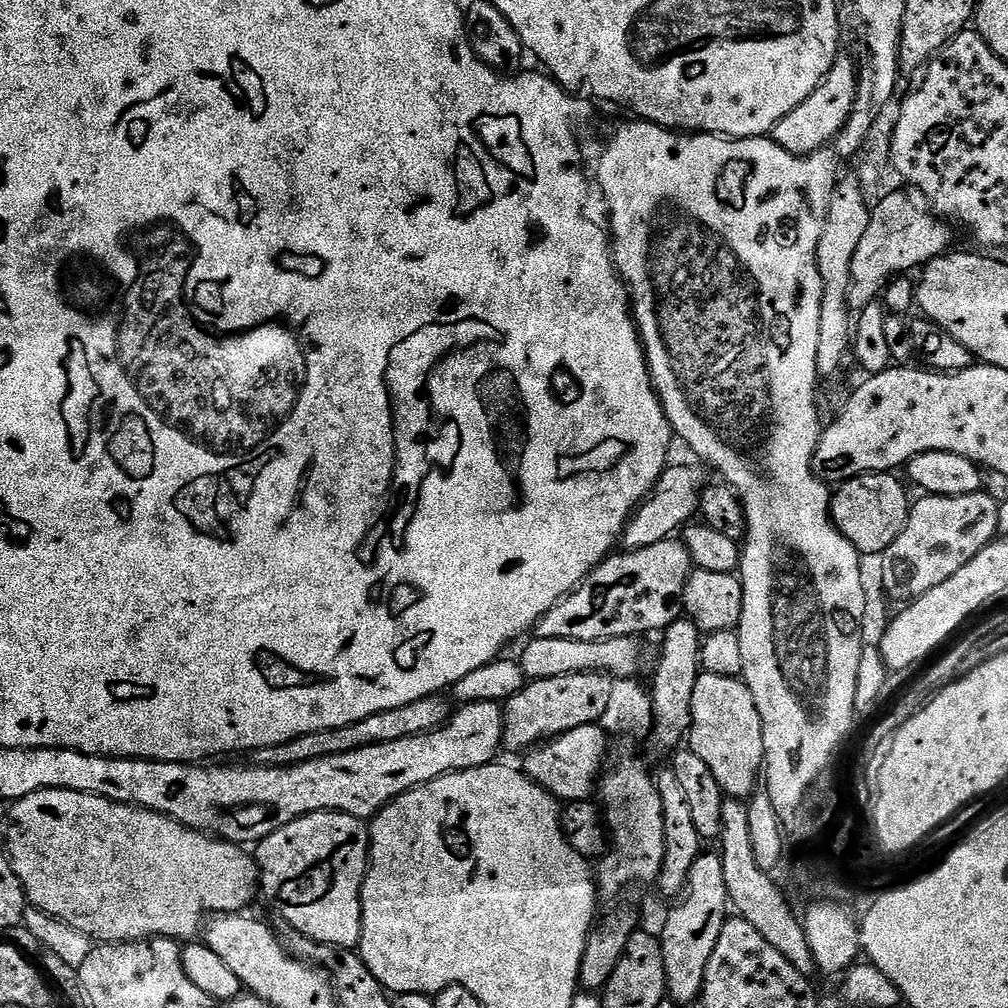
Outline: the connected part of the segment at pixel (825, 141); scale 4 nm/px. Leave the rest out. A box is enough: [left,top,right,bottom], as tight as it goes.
[771,56,858,156]

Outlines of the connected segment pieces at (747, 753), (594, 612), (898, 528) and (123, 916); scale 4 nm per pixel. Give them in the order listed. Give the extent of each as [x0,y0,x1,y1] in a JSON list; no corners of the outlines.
[[686,671,764,798],[534,538,694,642],[832,472,910,558],[8,790,258,944]]

